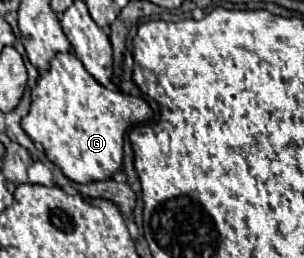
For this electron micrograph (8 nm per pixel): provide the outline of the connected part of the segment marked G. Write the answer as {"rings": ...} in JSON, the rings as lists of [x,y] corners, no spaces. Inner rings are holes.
{"rings":[[[65,52],[57,54],[51,60],[51,68],[37,78],[31,90],[31,108],[21,120],[21,128],[43,146],[47,158],[57,164],[69,180],[87,184],[107,180],[121,168],[125,132],[152,117],[153,110],[143,98],[107,90],[83,68],[73,52]]]}

